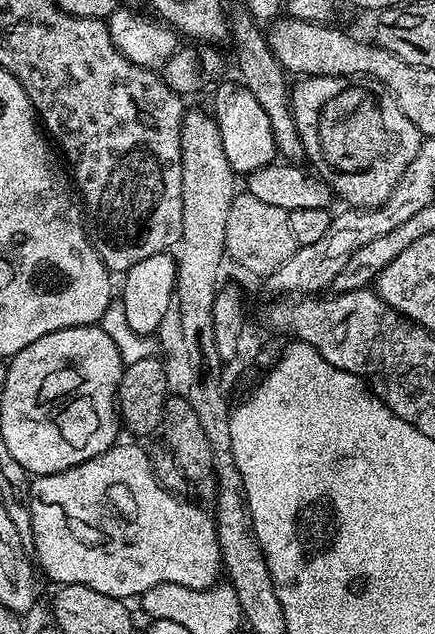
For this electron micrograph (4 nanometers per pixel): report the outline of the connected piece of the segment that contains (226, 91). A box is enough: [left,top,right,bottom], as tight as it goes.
[213,81,276,176]

